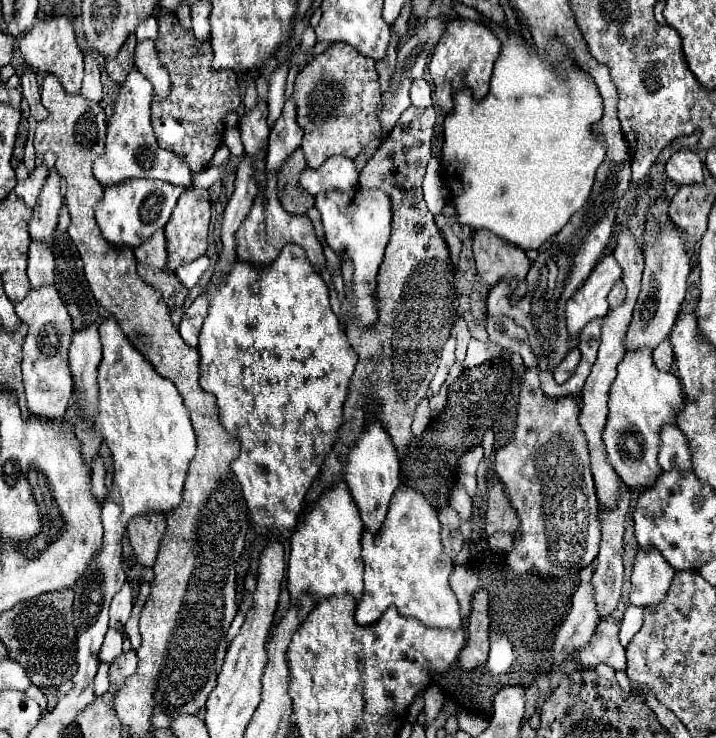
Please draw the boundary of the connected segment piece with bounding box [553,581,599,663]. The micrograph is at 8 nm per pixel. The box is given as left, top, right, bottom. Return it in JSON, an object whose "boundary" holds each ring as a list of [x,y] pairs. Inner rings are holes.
{"boundary":[[[591,581],[577,587],[571,599],[571,609],[555,637],[553,663],[563,663],[569,655],[577,653],[591,639],[591,633],[599,623],[597,603],[593,595],[595,593],[593,593]]]}

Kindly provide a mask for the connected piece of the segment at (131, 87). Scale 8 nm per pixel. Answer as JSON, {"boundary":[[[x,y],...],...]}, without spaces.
{"boundary":[[[133,67],[123,81],[119,89],[119,97],[113,107],[113,115],[107,123],[107,139],[105,139],[105,151],[103,155],[93,163],[93,175],[97,181],[107,187],[107,185],[117,185],[125,179],[133,177],[145,177],[145,179],[161,179],[173,185],[183,185],[191,187],[191,169],[185,159],[181,159],[177,153],[167,151],[159,147],[153,129],[151,129],[151,93],[153,87],[147,81],[147,77]]]}

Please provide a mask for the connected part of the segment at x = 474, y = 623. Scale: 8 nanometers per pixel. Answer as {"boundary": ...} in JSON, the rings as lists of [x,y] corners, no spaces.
{"boundary":[[[479,589],[471,601],[471,617],[469,617],[469,641],[459,655],[461,669],[475,669],[487,663],[489,655],[489,615],[487,615],[487,591]]]}

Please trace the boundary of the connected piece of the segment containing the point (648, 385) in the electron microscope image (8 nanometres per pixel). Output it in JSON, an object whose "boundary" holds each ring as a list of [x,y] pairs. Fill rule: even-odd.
{"boundary":[[[649,347],[627,351],[623,361],[617,365],[617,377],[611,385],[609,397],[607,427],[603,431],[611,465],[615,465],[615,471],[631,489],[647,489],[655,485],[661,473],[657,463],[659,429],[675,419],[677,411],[681,409],[681,401],[685,401],[677,377],[661,373],[653,363],[651,353],[653,349]]]}

